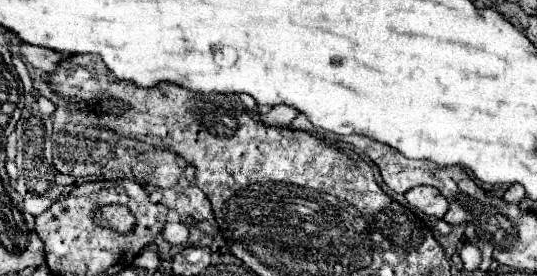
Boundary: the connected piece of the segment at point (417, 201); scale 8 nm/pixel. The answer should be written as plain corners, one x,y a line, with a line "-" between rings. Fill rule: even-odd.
415,186
405,194
405,198
411,206
435,218
443,218
449,210
449,202
433,186

